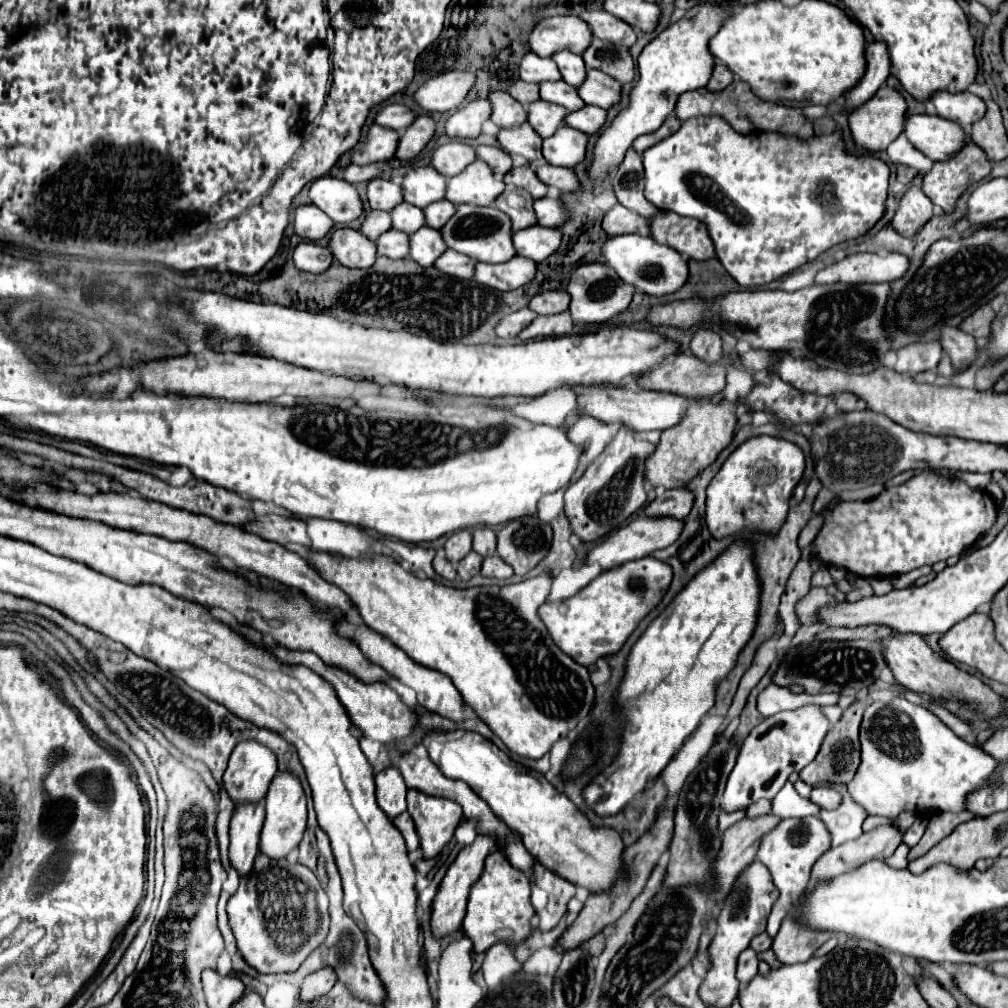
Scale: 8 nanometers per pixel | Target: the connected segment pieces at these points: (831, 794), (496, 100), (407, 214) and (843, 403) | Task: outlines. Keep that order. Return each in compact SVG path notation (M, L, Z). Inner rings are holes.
M813 788L811 790L811 802L815 802L817 806L825 808L825 810L835 810L841 804L841 794L833 788Z
M503 90L489 92L487 100L491 102L491 108L493 108L491 120L499 128L511 128L511 126L523 124L527 120L525 108L515 98L511 98L507 92L503 92Z
M401 202L397 204L391 212L391 222L393 222L393 228L395 230L401 230L405 234L411 234L415 230L419 230L419 226L425 224L425 218L423 218L423 210L419 210L417 206L413 204L407 204L407 202Z
M843 392L837 396L837 408L841 412L851 412L851 410L863 410L865 408L865 400L861 400L859 396L851 394L851 392Z

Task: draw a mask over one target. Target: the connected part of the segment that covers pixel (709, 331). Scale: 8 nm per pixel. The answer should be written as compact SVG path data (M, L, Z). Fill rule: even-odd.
M697 328L691 338L691 352L705 362L717 362L723 356L721 336L713 328Z

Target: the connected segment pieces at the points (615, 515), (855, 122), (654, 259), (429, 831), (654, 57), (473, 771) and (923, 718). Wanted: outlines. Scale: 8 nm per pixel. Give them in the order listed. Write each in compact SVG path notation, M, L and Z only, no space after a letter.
M619 428L617 436L605 446L585 474L565 490L565 514L573 532L583 542L595 542L623 526L647 500L643 482L643 462L655 450L655 444L637 440L633 430Z
M883 84L875 92L875 96L871 100L867 100L867 104L863 104L861 108L857 108L849 114L849 128L851 128L855 146L861 150L867 150L867 152L883 152L903 132L905 110L907 110L907 104L905 104L903 96L899 92L895 92L893 88L889 88L887 84Z
M621 234L621 236L609 236L603 244L601 254L607 260L607 266L617 272L617 276L625 282L635 286L635 290L645 292L649 296L665 296L675 290L679 290L687 280L687 262L681 258L679 252L673 248L667 248L663 244L657 244L651 236L639 236L639 234Z
M419 790L407 792L407 812L415 822L423 858L435 858L453 838L453 832L463 818L459 804L447 798L427 796Z
M699 4L691 8L685 16L677 18L669 24L655 40L651 40L637 58L639 78L629 92L629 102L623 110L613 118L609 126L603 128L601 136L593 146L593 160L587 168L587 178L595 184L603 182L609 176L611 168L617 168L623 162L625 152L631 148L633 140L641 134L649 134L657 130L663 120L673 112L677 104L677 96L687 90L703 88L713 70L713 56L709 52L709 40L721 28L721 22L729 16L729 12L721 6Z
M467 730L433 732L423 740L423 746L445 776L467 782L521 836L525 848L537 862L547 864L547 868L589 892L605 892L619 878L619 868L623 868L619 864L623 852L621 836L611 828L593 828L579 808L541 772L517 764L491 740Z
M897 696L891 702L873 702L865 710L861 722L861 766L847 790L869 816L885 816L893 820L901 810L917 810L917 814L925 814L927 810L961 812L965 808L965 796L979 788L997 764L999 762L983 752L983 748L953 734L953 730L933 712Z

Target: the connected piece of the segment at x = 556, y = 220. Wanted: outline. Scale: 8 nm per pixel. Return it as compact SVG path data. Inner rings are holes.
M539 198L533 202L533 210L537 214L537 224L539 226L549 226L549 228L557 228L567 220L567 212L561 206L559 198Z

